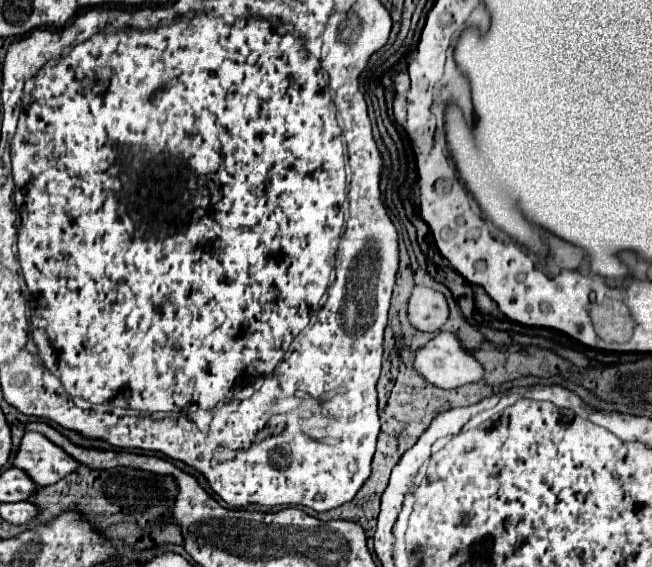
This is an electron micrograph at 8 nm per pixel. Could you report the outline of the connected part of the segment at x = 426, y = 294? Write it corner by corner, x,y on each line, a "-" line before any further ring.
414,287
408,299
408,321
418,331
438,331
448,319
448,305
442,293
428,287

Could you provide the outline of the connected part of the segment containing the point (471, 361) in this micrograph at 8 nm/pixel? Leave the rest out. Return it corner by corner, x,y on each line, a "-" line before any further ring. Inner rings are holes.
436,333
434,339
430,339
424,347
420,347
420,351
416,351
412,367
426,383
432,383
440,389
456,389
466,383
478,383
478,381
482,381
482,375
484,375
482,365
476,363
472,353
468,353
460,345
460,341
456,339
454,333

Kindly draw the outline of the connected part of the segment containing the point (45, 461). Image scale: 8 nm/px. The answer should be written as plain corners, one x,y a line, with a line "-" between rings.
24,433
12,465
16,469
24,469
36,487
58,483
62,477
80,467
70,455
40,433

